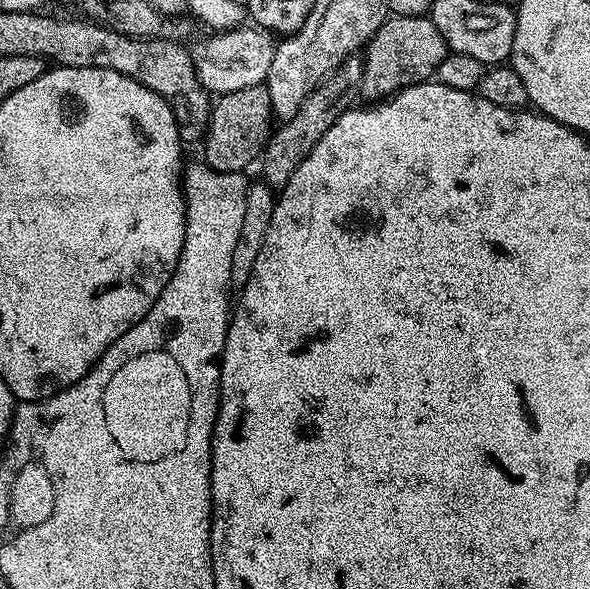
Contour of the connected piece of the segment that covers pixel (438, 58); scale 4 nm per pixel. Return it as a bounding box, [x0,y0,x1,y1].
[362,16,447,103]

